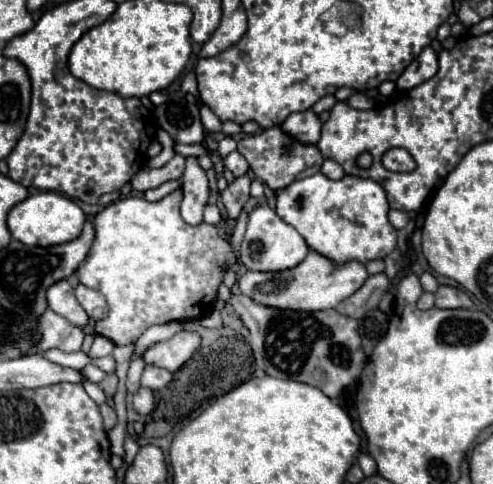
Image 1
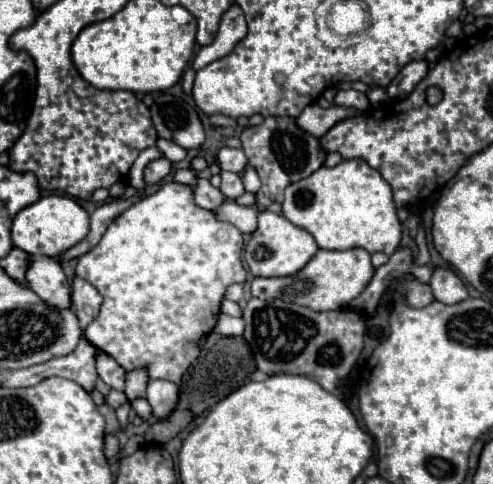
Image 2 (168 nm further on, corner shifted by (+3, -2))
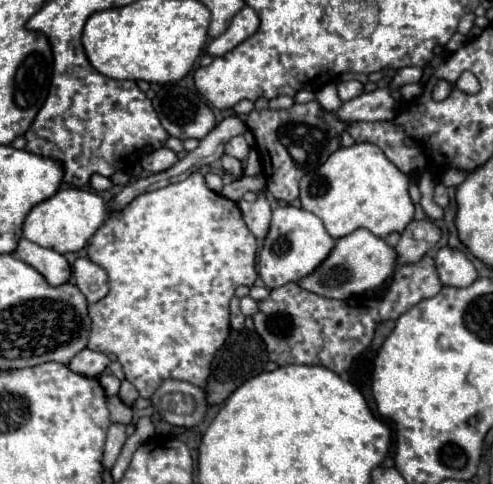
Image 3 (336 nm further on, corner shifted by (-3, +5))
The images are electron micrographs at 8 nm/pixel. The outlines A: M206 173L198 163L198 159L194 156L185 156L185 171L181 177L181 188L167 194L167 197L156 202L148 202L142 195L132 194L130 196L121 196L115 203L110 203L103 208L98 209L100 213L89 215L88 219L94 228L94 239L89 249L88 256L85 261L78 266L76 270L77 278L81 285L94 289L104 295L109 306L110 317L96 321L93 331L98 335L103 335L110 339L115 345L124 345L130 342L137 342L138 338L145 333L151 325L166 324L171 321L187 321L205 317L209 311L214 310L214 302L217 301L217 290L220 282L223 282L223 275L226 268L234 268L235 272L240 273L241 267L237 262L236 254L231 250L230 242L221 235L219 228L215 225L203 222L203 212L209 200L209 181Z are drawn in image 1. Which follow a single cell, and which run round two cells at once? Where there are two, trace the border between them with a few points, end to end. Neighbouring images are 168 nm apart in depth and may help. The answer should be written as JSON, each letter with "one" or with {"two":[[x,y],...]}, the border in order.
{"A":{"two":[[180,189],[182,193],[179,204],[180,215],[193,226],[203,222]]}}

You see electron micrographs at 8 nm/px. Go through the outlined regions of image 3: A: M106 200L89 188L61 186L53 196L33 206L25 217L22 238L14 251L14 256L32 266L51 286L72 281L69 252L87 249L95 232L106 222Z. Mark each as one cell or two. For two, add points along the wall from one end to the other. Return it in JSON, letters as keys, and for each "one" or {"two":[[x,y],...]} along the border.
{"A":{"two":[[22,237],[44,247],[50,247],[67,256]]}}

